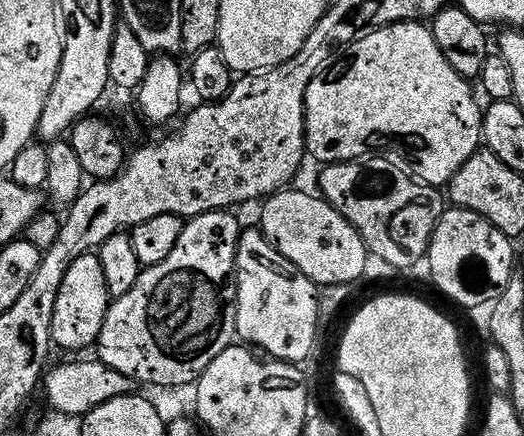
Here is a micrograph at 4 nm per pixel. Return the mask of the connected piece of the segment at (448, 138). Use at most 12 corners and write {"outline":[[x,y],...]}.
{"outline":[[431,28],[361,33],[306,87],[320,163],[418,137],[411,172],[447,186],[482,105]]}

